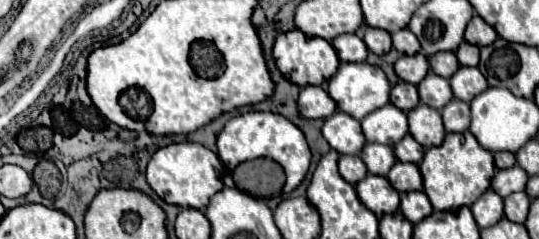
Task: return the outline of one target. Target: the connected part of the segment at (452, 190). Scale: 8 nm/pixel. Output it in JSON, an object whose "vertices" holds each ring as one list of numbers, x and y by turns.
{"vertices":[[472,132,446,134,444,142,430,148,420,162,420,174,424,180,424,192,436,210,454,210,460,206,472,206,472,202,490,188,490,180,496,172,492,152,484,150]]}

